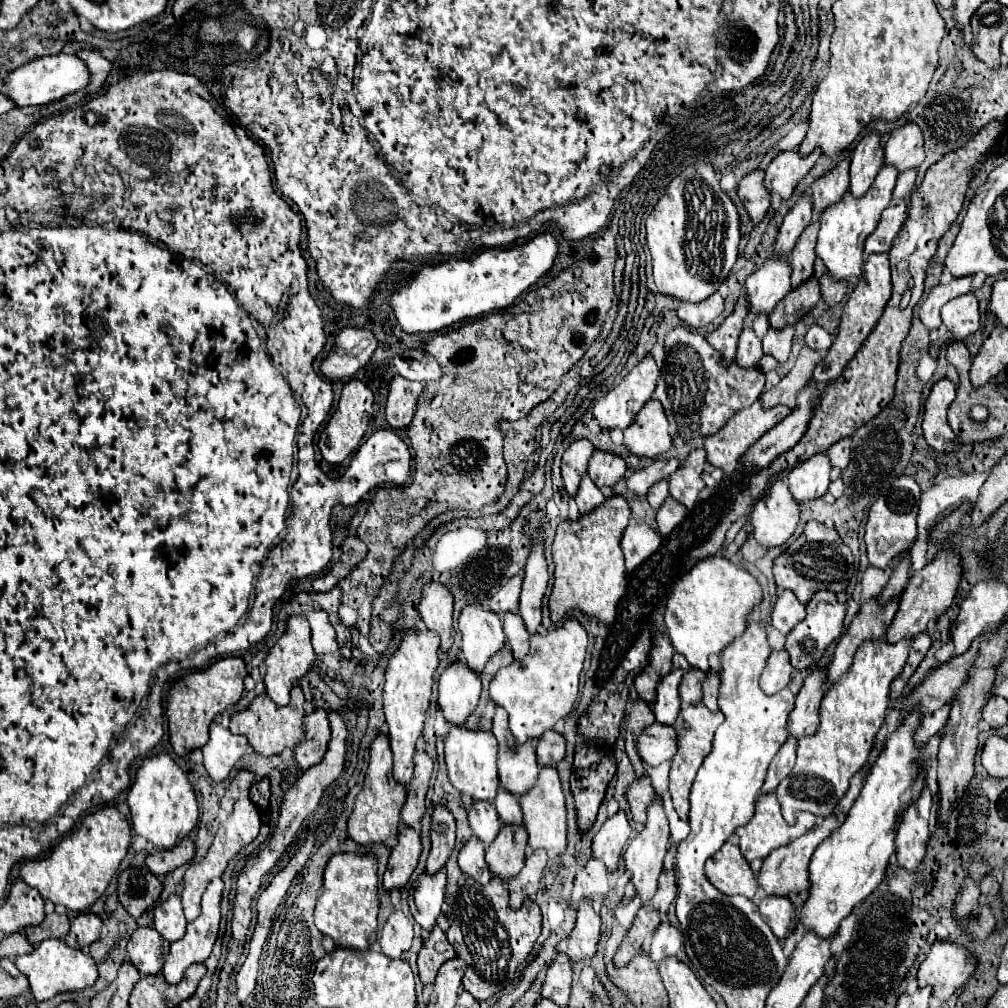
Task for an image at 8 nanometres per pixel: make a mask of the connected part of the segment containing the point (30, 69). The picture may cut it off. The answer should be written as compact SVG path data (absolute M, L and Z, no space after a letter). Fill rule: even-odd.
M54 54L54 56L42 56L30 60L30 64L24 64L22 68L16 68L6 76L4 80L4 94L14 100L18 108L22 106L40 106L54 100L60 100L80 88L86 88L88 84L88 68L78 56L68 54Z

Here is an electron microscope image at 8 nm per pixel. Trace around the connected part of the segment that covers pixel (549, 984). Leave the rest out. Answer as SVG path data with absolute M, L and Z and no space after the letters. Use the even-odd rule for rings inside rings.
M556 954L554 962L548 968L544 986L542 986L542 996L554 1000L560 1006L568 1004L570 998L570 982L572 982L572 966L574 962L566 954Z

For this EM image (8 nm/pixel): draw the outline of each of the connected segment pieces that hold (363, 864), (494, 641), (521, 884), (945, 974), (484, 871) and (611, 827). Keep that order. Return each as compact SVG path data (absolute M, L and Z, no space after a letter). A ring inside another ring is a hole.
M340 852L334 854L324 868L324 884L322 894L318 896L318 904L314 910L316 928L330 936L336 946L366 950L376 942L378 930L378 866L374 854L360 852Z
M470 604L462 608L458 628L462 632L462 656L476 672L486 666L490 656L496 654L506 640L502 616L490 612L482 604Z
M528 852L526 854L526 864L518 876L512 876L506 880L508 892L510 892L510 906L520 908L526 898L534 898L538 892L538 884L546 866L546 852Z
M936 940L918 968L918 986L932 986L932 996L948 1000L976 970L974 954L956 942Z
M472 836L464 842L464 846L460 848L460 854L458 854L460 870L466 876L472 876L474 880L478 880L480 884L486 884L492 878L492 872L484 860L484 848L486 848L486 844L482 844L482 840Z
M624 812L614 814L602 824L602 828L592 840L594 858L602 860L608 870L616 870L628 836L630 836L630 826L628 826L626 814Z

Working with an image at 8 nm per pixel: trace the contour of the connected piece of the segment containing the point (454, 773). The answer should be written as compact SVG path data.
M450 726L448 736L444 740L444 754L446 754L448 778L454 788L478 800L492 800L498 794L496 738L492 732L472 732L466 726Z

